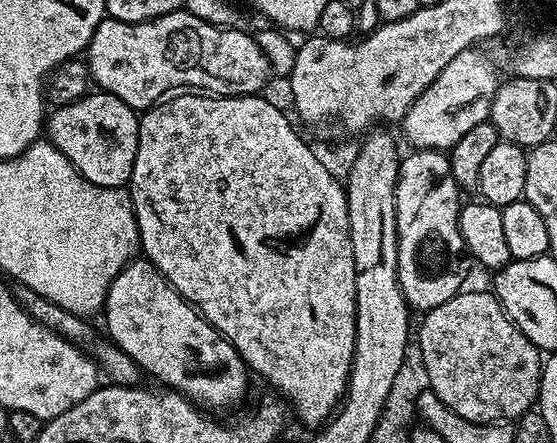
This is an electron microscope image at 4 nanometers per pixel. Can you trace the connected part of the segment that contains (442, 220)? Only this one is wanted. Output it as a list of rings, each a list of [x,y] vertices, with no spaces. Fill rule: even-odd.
[[[431,149],[409,152],[400,160],[396,182],[398,285],[409,308],[417,307],[417,312],[423,313],[460,294],[468,275],[470,256],[464,250],[458,229],[462,189],[454,181],[448,155]]]

